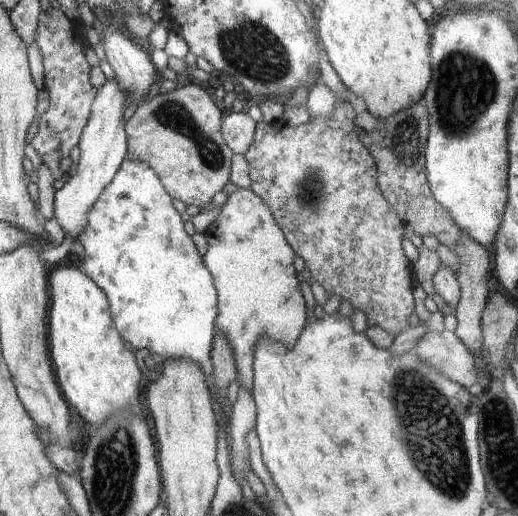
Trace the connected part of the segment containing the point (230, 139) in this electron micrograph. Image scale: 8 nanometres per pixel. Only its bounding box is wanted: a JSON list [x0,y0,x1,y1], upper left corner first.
[222,113,257,156]

